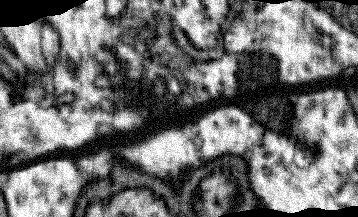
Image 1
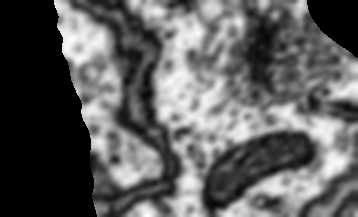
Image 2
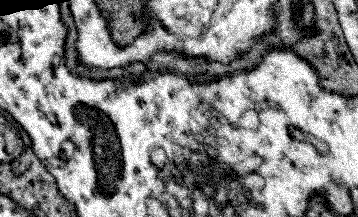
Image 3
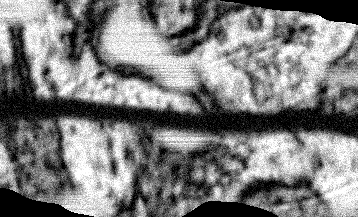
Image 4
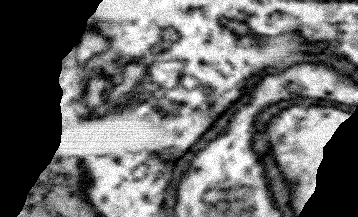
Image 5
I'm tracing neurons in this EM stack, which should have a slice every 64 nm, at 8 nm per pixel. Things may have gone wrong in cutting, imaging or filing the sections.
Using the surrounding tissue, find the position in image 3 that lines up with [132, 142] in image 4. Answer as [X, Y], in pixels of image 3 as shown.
[149, 189]

